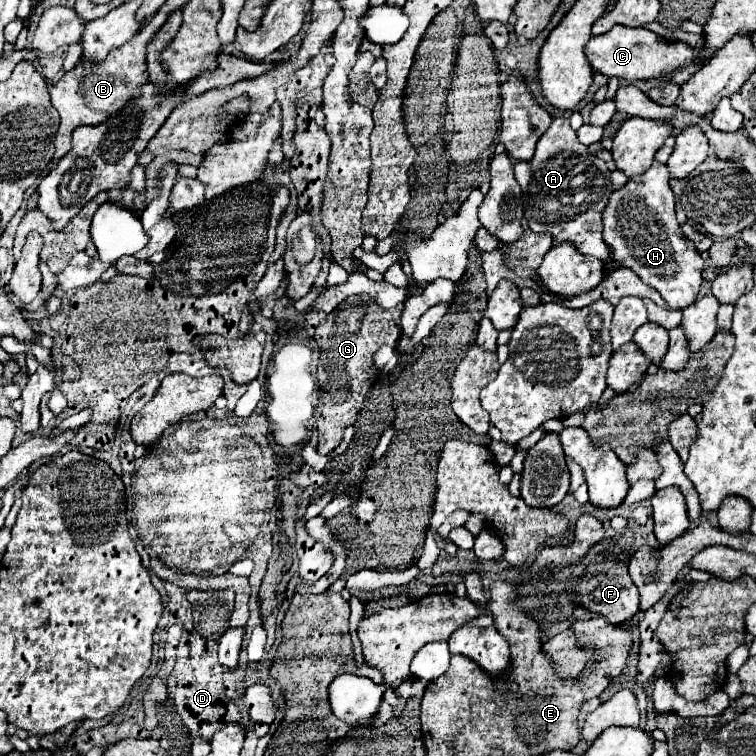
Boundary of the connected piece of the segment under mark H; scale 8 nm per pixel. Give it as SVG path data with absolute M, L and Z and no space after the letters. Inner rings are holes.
M655 161L641 177L627 179L621 189L613 191L603 211L603 239L613 249L613 259L657 289L669 307L685 309L695 301L705 261L675 219L675 195L669 187L667 165Z

